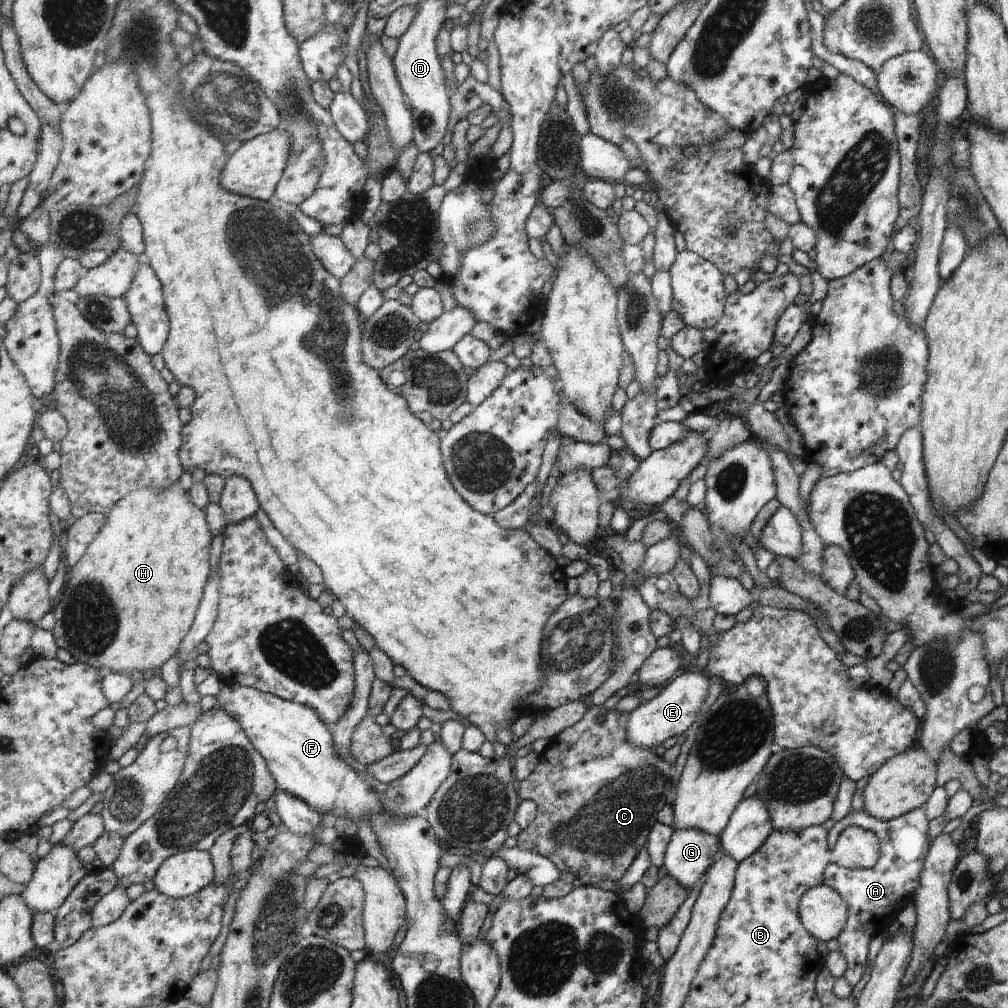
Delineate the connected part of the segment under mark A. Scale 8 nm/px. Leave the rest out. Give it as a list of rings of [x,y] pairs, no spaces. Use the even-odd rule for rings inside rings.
[[[851,808],[850,812],[842,820],[836,821],[827,832],[827,846],[830,850],[835,847],[842,830],[852,826],[874,832],[881,848],[880,858],[871,869],[847,869],[836,863],[828,863],[823,874],[823,883],[833,888],[847,904],[849,915],[844,930],[836,939],[839,944],[837,950],[847,962],[843,977],[850,986],[856,986],[866,970],[870,940],[890,925],[891,916],[896,916],[906,903],[915,907],[913,898],[919,886],[919,874],[931,846],[928,822],[922,808],[887,821],[877,819],[864,809],[857,811]]]

